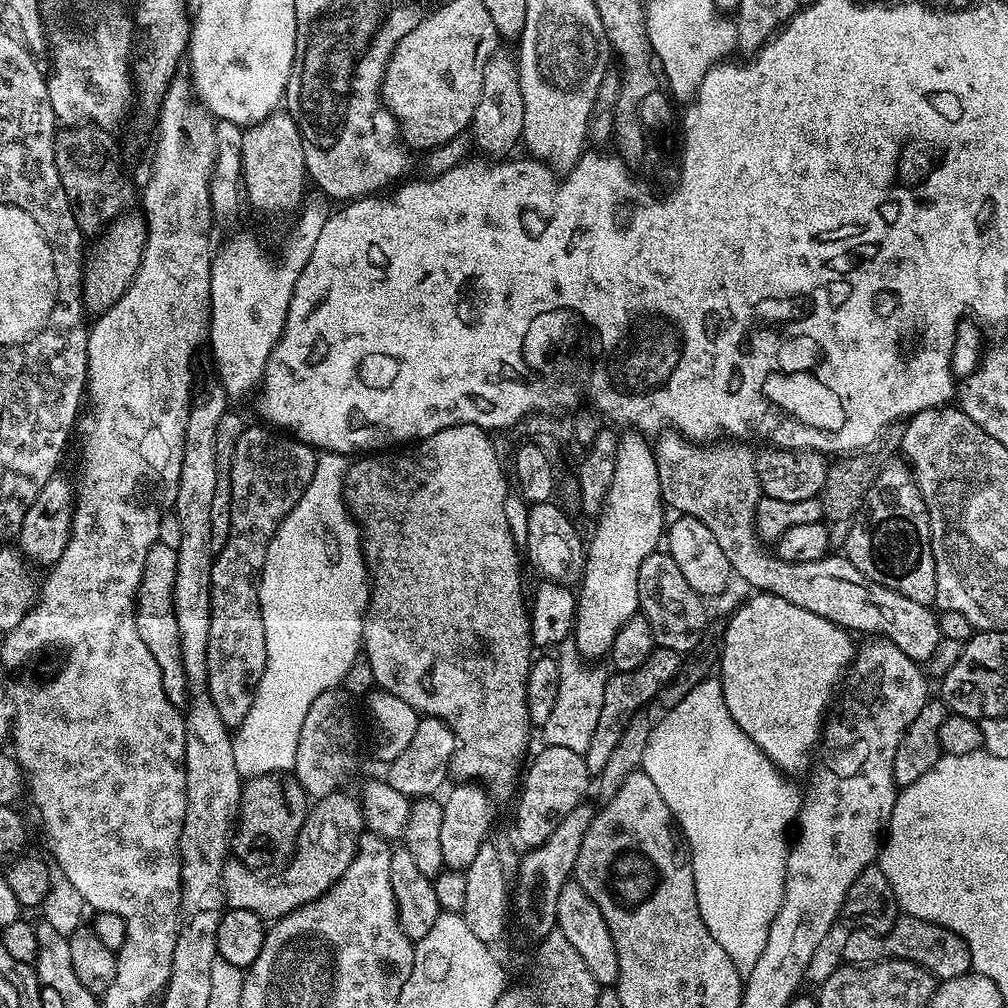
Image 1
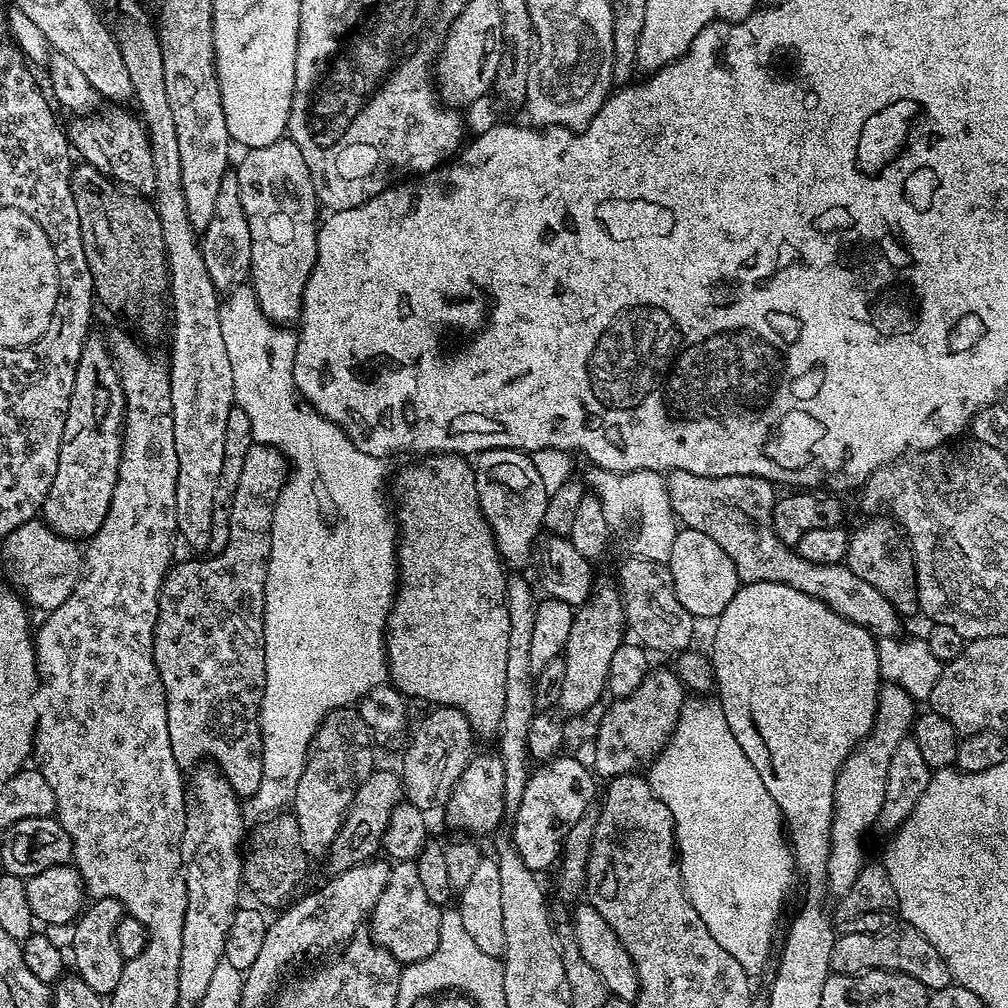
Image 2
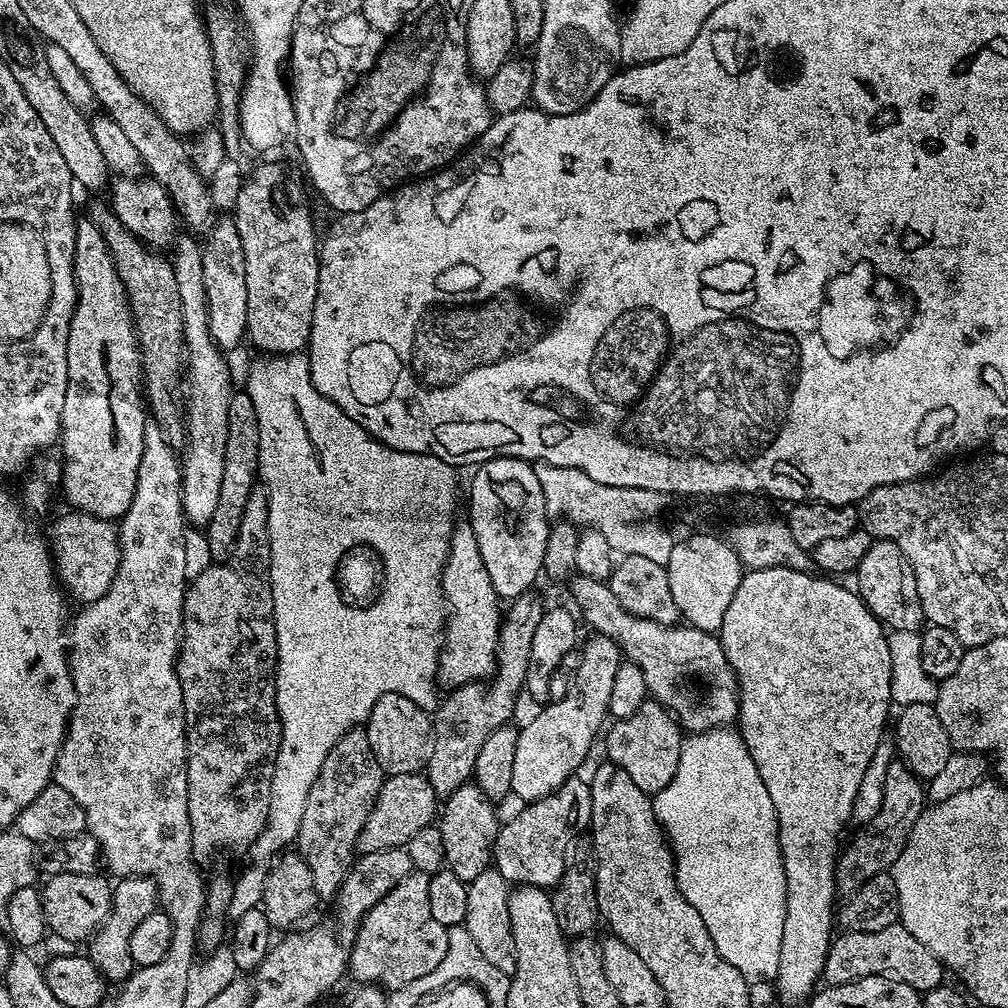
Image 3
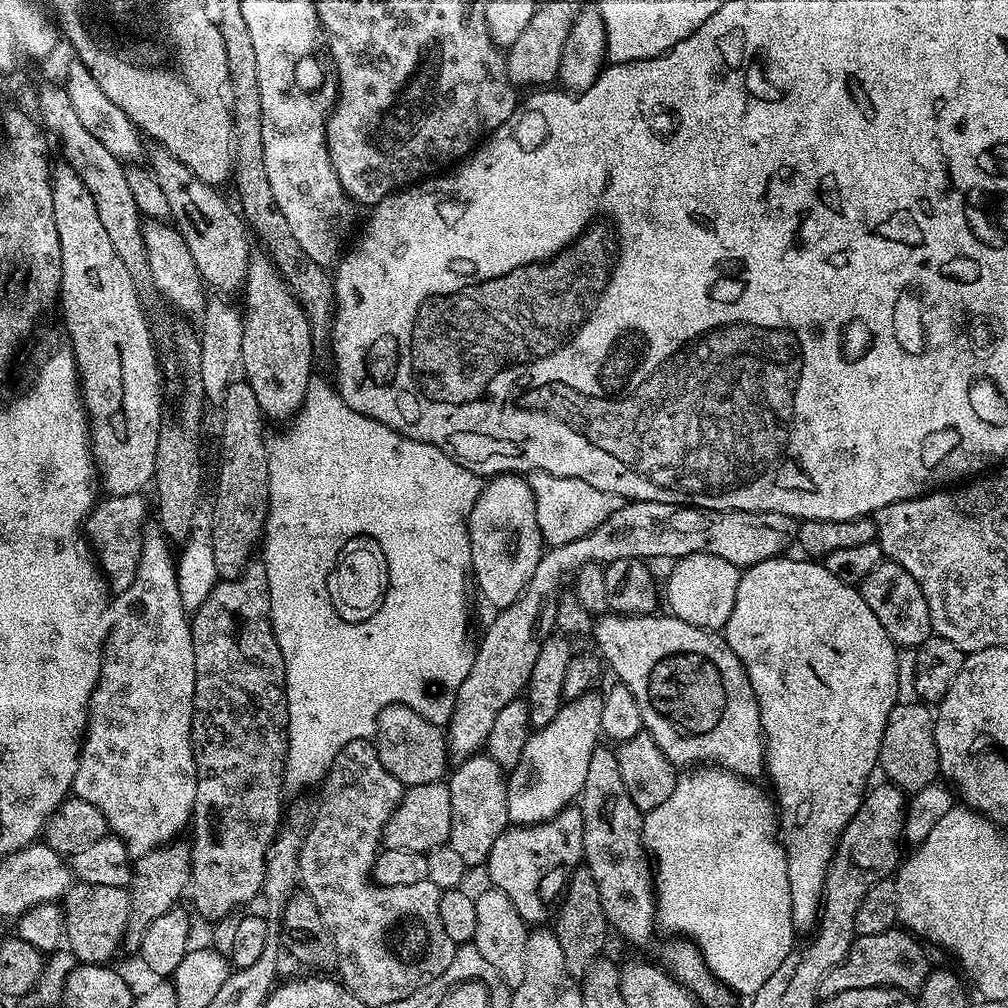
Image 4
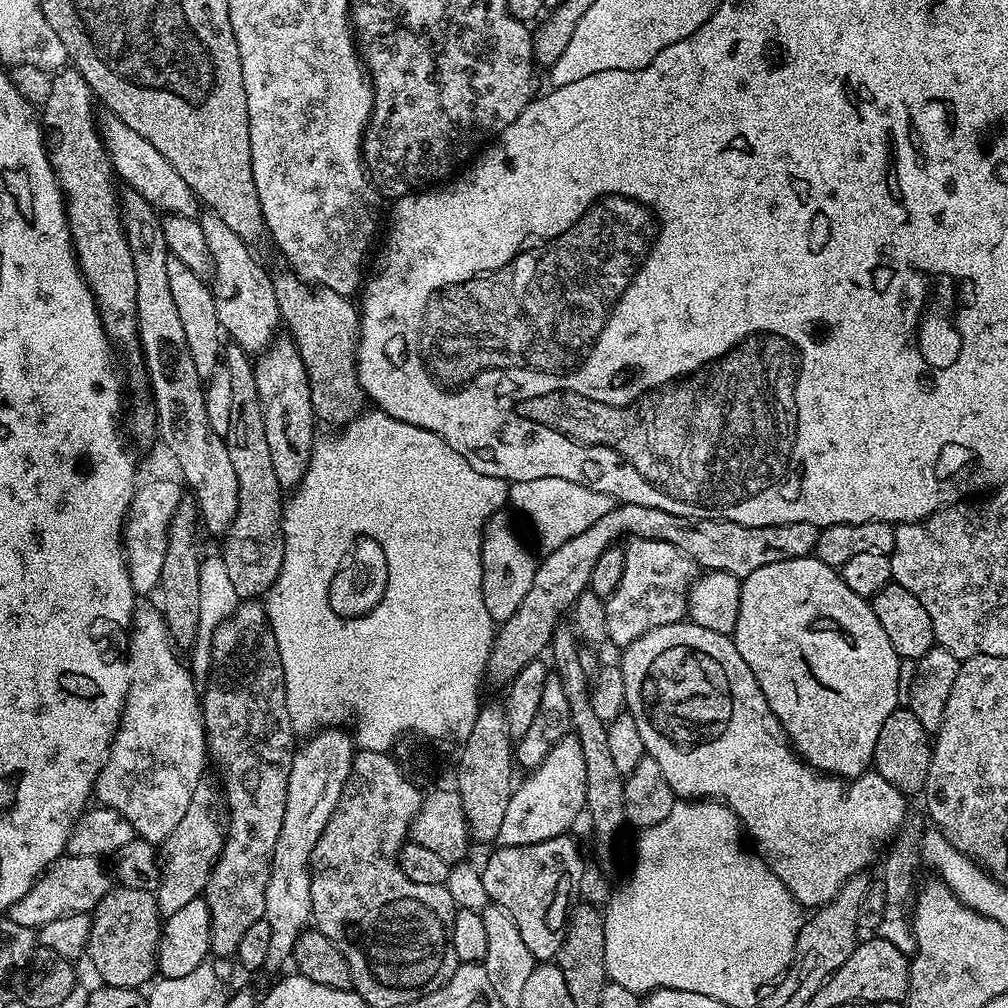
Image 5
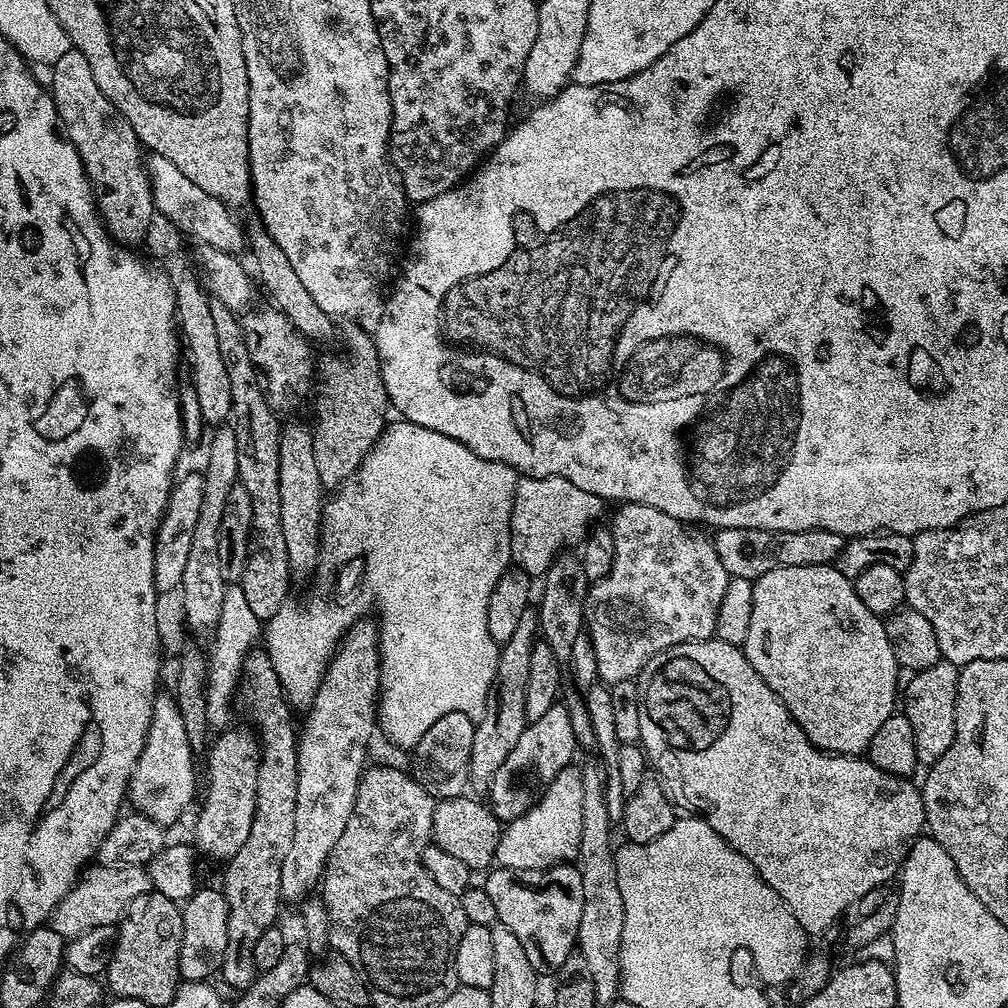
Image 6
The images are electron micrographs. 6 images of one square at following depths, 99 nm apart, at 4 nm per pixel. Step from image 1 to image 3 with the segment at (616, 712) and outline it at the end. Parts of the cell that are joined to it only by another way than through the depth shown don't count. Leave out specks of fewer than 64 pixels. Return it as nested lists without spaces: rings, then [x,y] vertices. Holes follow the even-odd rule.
[[[646,702],[630,718],[622,718],[611,725],[603,737],[607,759],[618,765],[634,781],[638,790],[655,794],[670,784],[678,770],[682,730],[671,712],[661,704]]]

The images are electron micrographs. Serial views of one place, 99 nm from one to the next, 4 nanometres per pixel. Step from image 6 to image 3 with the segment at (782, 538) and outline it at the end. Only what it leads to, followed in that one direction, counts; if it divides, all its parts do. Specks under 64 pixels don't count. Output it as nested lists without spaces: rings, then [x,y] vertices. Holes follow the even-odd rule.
[[[529,590],[517,596],[515,600],[507,605],[506,611],[503,613],[500,621],[500,644],[496,648],[496,667],[498,671],[487,682],[473,682],[464,684],[460,688],[453,688],[447,693],[448,697],[443,697],[442,703],[435,709],[434,715],[431,717],[431,743],[430,751],[426,761],[426,775],[430,786],[436,791],[437,797],[446,798],[454,790],[458,790],[461,784],[469,783],[473,779],[472,771],[474,770],[474,762],[478,762],[478,750],[482,750],[482,745],[485,744],[486,738],[490,738],[490,734],[494,734],[494,730],[498,730],[498,726],[509,723],[513,718],[512,711],[516,708],[516,699],[522,696],[524,692],[524,679],[526,678],[526,670],[530,662],[530,642],[534,642],[534,630],[538,626],[538,622],[542,622],[542,614],[546,611],[546,604],[543,604],[538,597],[535,596],[535,591]]]

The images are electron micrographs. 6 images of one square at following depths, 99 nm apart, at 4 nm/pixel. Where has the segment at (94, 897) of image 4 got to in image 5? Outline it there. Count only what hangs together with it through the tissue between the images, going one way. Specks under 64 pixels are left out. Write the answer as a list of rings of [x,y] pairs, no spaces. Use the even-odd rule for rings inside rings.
[[[113,887],[112,891],[104,895],[91,917],[92,929],[86,960],[92,963],[93,970],[100,975],[99,983],[110,987],[143,989],[143,984],[147,985],[158,972],[156,951],[160,945],[162,917],[155,895],[146,890]]]

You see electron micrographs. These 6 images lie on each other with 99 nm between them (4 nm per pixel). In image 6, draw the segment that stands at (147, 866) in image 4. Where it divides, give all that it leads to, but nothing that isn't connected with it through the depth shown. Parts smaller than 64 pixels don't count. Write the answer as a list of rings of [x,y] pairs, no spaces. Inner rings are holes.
[[[229,727],[211,741],[207,749],[208,789],[203,789],[200,817],[196,820],[194,847],[201,857],[227,862],[238,850],[242,850],[246,838],[250,838],[250,826],[254,826],[256,791],[260,769],[260,749],[257,733],[251,727]]]

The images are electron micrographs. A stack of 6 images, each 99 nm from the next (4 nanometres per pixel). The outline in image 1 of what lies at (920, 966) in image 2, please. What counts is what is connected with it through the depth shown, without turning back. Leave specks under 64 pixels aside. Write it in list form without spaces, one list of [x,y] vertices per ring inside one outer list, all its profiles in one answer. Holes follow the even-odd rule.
[[[901,915],[892,928],[883,934],[860,928],[853,928],[848,934],[844,945],[840,948],[841,954],[844,955],[843,963],[848,966],[877,964],[880,960],[909,960],[925,968],[940,982],[965,976],[972,967],[970,950],[964,939],[934,922],[926,922],[922,918]]]

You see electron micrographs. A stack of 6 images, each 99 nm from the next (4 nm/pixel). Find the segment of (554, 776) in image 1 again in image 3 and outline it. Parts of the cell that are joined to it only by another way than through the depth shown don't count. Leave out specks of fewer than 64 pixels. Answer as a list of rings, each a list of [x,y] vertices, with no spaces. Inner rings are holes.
[[[574,774],[558,790],[546,798],[523,805],[517,816],[499,825],[492,858],[496,871],[506,878],[509,885],[551,890],[562,878],[566,854],[573,839],[589,827],[592,819],[592,785],[587,779],[579,780]]]

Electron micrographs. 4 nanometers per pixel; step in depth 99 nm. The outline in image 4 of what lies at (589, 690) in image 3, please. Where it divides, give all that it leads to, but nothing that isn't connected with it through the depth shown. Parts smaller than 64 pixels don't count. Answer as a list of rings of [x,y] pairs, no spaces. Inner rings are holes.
[[[595,691],[583,693],[569,699],[554,714],[554,722],[535,729],[526,742],[526,750],[522,750],[522,758],[518,758],[518,766],[507,773],[508,782],[508,818],[513,825],[527,826],[541,824],[554,818],[563,808],[569,807],[579,797],[586,782],[586,769],[590,767],[590,754],[598,747],[602,733],[600,719],[602,718],[603,695]]]

